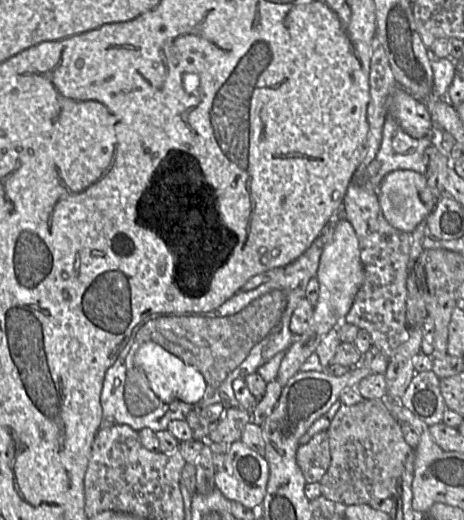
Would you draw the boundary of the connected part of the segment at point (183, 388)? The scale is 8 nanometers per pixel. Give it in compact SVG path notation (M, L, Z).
M319 235L311 246L296 260L284 267L283 275L275 278L259 287L250 291L239 291L223 303L217 309L210 312L202 313L151 313L147 315L133 330L129 342L119 354L115 363L107 370L103 385L100 392L100 405L102 416L99 429L106 429L115 425L128 425L135 431L140 431L143 428L150 428L154 432L166 430L168 424L173 420L185 420L188 413L193 410L194 406L200 404L204 400L219 395L221 402L227 407L240 407L235 398L232 383L237 378L245 378L247 375L256 373L257 369L267 363L277 353L286 351L294 340L294 335L290 331L290 319L292 313L297 307L299 301L305 298L305 291L308 282L316 277L319 261L323 252L324 243Z

